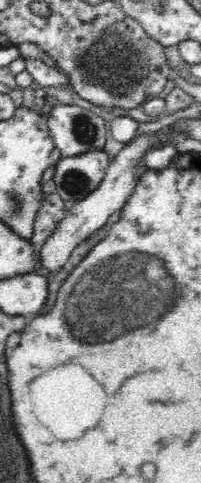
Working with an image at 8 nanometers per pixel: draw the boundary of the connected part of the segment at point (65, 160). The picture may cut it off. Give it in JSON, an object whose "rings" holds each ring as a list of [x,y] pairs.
{"rings":[[[102,148],[81,152],[78,155],[61,156],[56,163],[54,181],[60,198],[64,202],[78,202],[98,188],[104,180],[110,163]]]}

